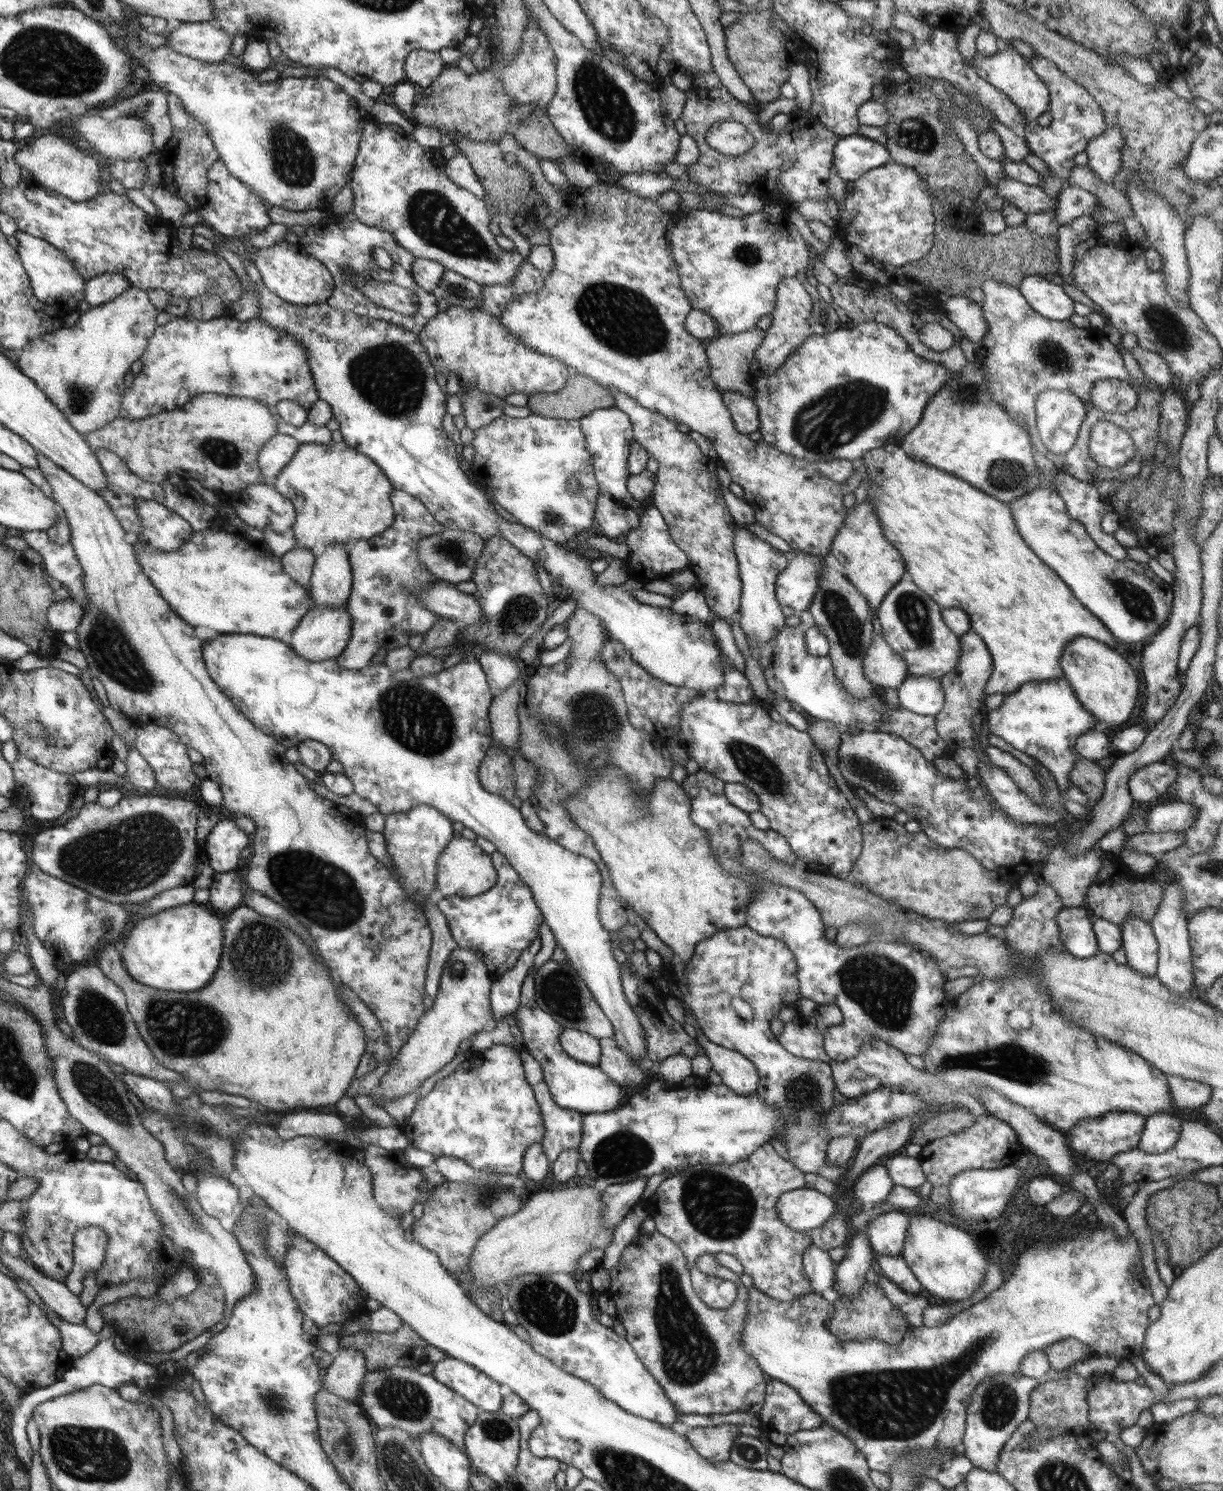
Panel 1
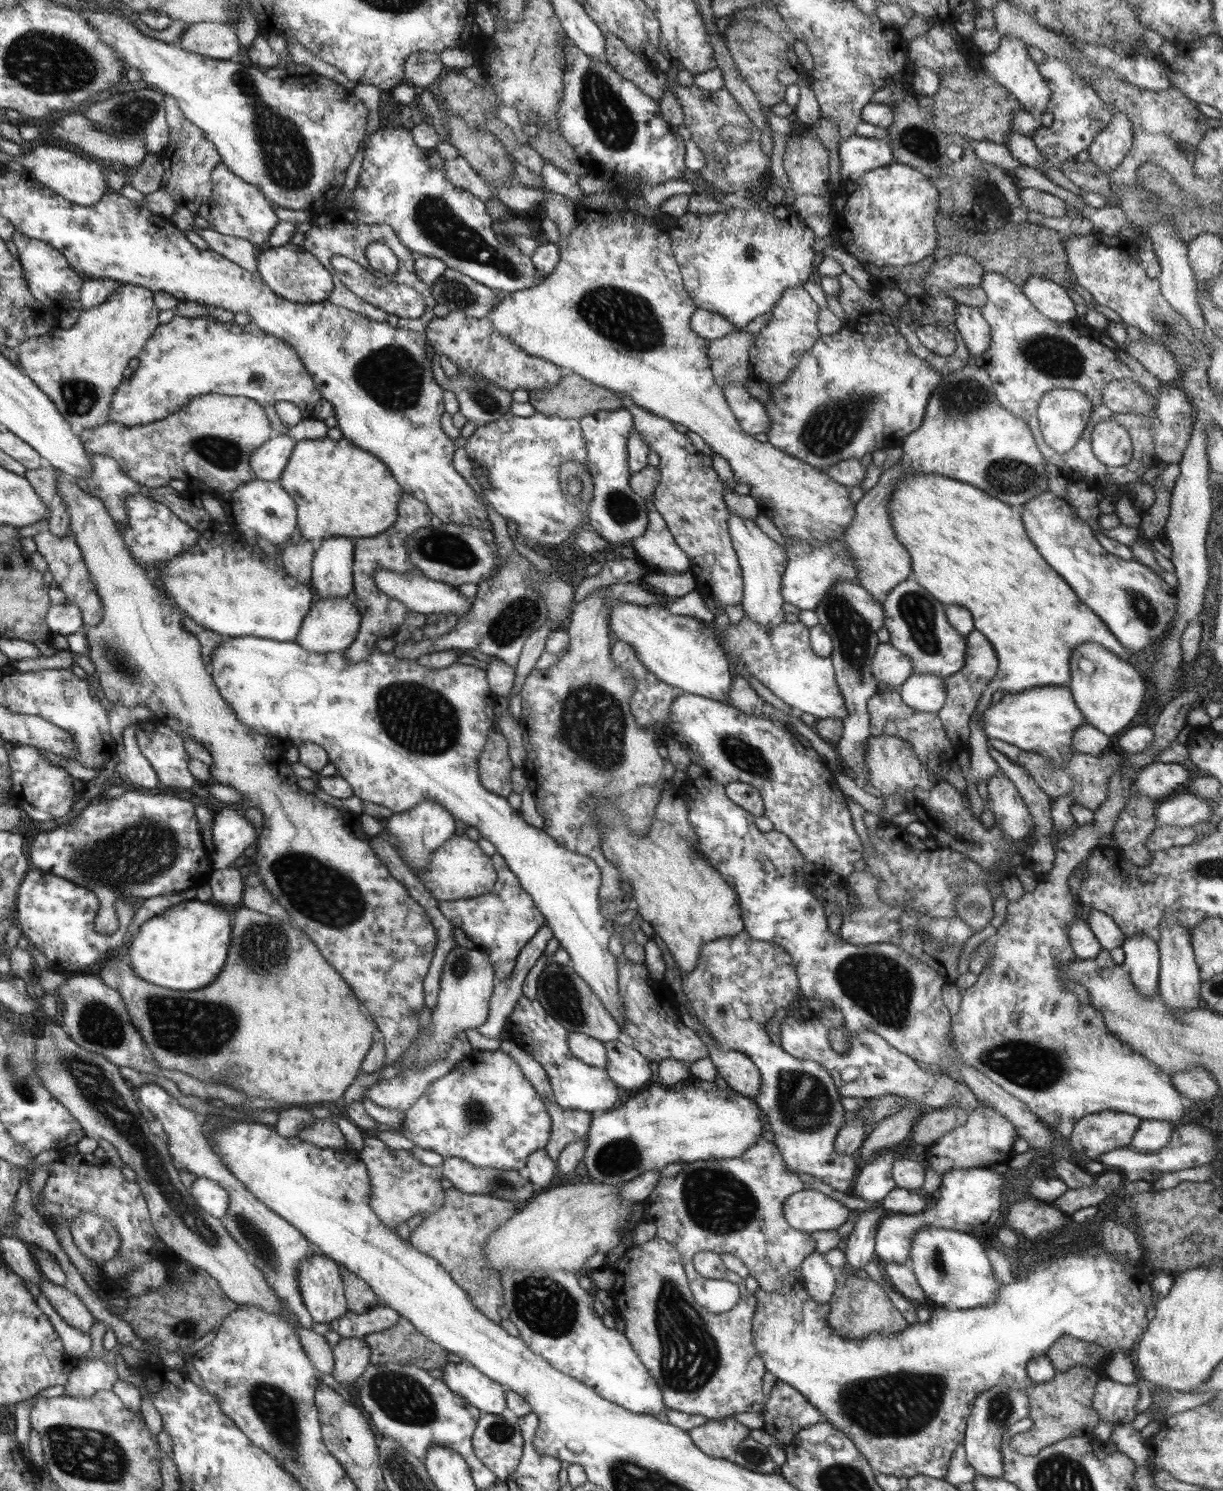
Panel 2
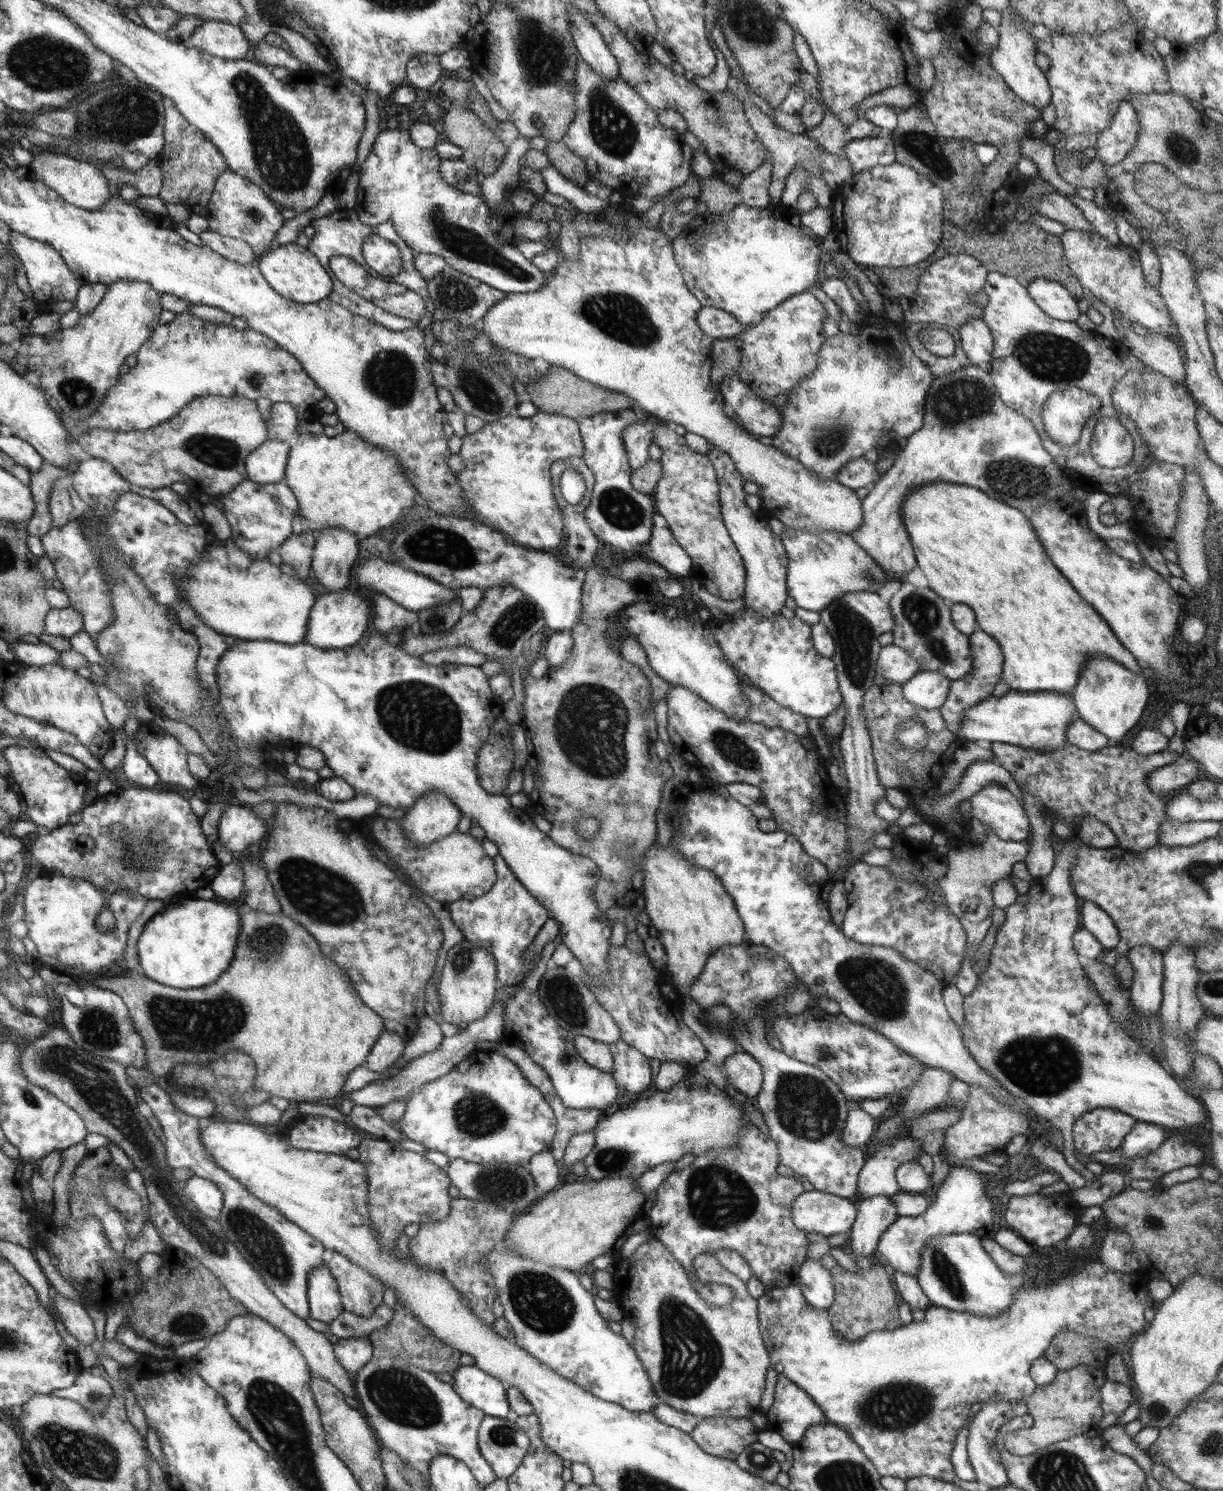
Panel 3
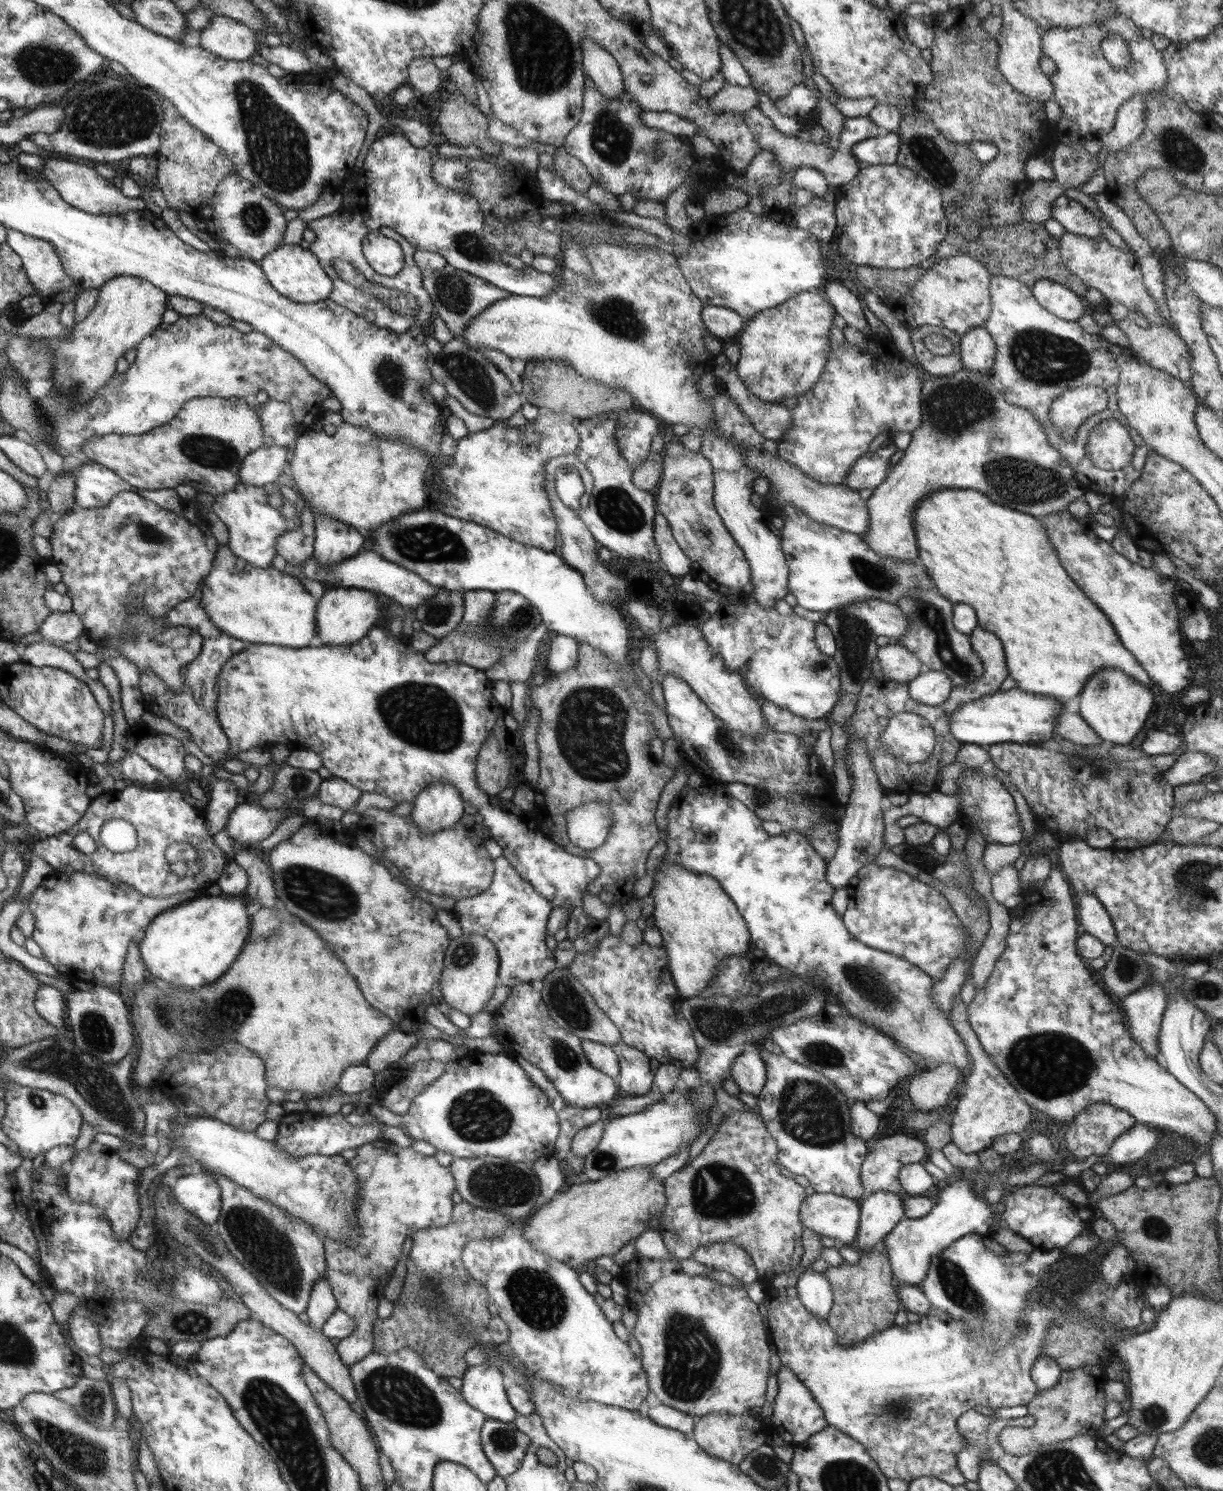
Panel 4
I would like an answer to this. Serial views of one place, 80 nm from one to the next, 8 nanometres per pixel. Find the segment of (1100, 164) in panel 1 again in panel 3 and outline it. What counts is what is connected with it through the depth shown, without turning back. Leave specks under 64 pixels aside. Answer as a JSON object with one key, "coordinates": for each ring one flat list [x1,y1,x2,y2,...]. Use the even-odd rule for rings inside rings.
{"coordinates":[[1126,100,1115,111,1114,121,1098,135,1096,155,1104,166,1122,162,1134,148,1139,131,1135,108]]}

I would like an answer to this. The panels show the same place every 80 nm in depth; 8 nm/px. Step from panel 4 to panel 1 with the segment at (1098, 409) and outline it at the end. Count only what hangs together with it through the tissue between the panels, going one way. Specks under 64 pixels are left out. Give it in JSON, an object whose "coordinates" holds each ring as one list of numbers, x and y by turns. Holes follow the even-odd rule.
{"coordinates":[[1045,390,1035,400,1036,431,1048,451,1065,455,1076,443,1078,431,1089,413,1086,402,1068,390]]}

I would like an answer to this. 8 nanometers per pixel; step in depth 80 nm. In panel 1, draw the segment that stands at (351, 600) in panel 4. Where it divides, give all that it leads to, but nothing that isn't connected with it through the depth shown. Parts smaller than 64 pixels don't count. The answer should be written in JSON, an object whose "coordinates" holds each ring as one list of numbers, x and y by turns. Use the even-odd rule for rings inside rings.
{"coordinates":[[346,603,341,606,313,606,298,623,289,644,298,656,310,662,336,658,349,643,352,624,352,616,349,615]]}

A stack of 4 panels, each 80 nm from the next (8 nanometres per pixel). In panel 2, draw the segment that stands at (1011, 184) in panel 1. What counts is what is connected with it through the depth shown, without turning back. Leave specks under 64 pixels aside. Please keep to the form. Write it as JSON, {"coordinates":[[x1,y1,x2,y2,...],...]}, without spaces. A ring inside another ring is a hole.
{"coordinates":[[1032,187,1017,188,1017,192,1028,212,1043,214,1046,217,1068,216,1068,203,1055,194]]}

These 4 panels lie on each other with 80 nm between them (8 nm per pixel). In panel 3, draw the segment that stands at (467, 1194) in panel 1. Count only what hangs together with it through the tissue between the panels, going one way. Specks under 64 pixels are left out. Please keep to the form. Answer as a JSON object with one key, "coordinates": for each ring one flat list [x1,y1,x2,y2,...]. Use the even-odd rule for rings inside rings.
{"coordinates":[[460,1196,452,1199,452,1206,446,1218,420,1224,416,1236,409,1240,409,1251,417,1265,425,1269,441,1272,451,1282,451,1285,459,1290,469,1307,485,1323,490,1323,491,1325,496,1322,496,1316,492,1312,492,1304,496,1300,497,1280,486,1269,478,1267,476,1264,477,1260,479,1260,478,1256,489,1254,495,1246,504,1240,505,1234,511,1229,515,1215,515,1213,508,1212,504,1207,497,1205,494,1201,470,1200]]}

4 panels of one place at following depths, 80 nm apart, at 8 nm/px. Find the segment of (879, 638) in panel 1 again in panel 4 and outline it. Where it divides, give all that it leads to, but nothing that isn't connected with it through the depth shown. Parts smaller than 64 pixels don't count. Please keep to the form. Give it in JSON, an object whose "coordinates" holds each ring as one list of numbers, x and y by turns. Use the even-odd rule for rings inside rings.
{"coordinates":[[897,642,880,646,877,649,877,660,884,677,899,683,913,681,924,668,913,652]]}

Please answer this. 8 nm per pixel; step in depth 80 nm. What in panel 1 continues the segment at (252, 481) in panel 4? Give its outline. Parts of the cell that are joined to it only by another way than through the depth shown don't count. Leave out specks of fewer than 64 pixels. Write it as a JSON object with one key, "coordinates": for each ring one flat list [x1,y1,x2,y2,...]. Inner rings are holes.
{"coordinates":[[276,434,258,453,258,464,267,481,273,481,297,455,301,442,293,436]]}

